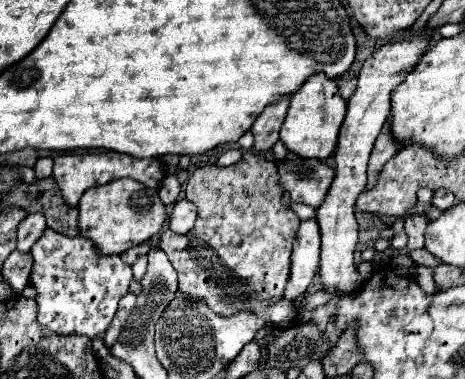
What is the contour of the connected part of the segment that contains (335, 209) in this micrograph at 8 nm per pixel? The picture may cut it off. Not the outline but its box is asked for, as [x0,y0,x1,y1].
[316,29,432,295]

